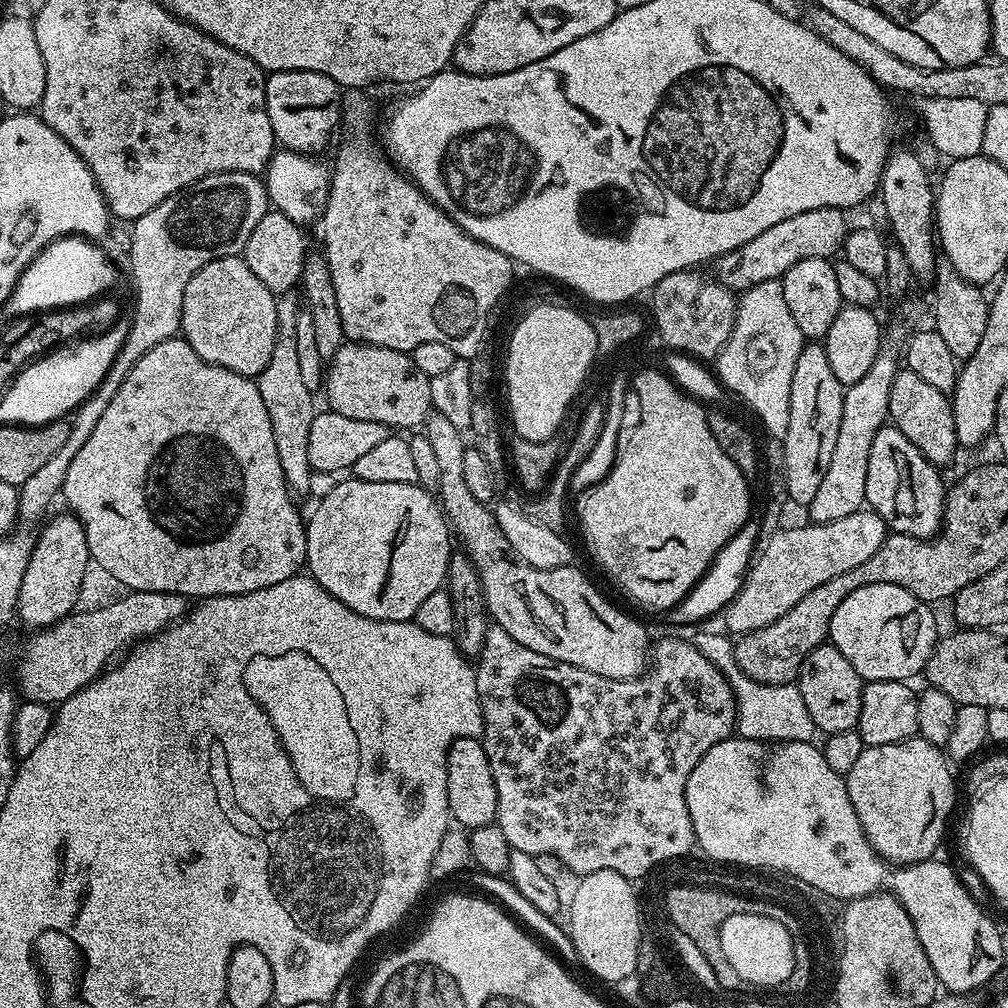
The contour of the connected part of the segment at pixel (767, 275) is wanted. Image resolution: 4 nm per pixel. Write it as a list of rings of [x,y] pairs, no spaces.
[[[838,208],[822,210],[806,210],[806,214],[794,214],[794,218],[786,218],[786,222],[778,222],[778,226],[770,226],[770,230],[762,230],[758,238],[750,238],[733,252],[715,261],[715,279],[725,288],[731,288],[739,294],[745,288],[761,284],[767,280],[780,280],[794,262],[802,262],[802,258],[822,258],[827,260],[835,257],[844,247],[844,237],[850,231],[850,224],[844,221],[845,213]]]

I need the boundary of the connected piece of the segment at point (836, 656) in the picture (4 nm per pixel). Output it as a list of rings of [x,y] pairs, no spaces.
[[[830,642],[819,644],[802,662],[798,687],[802,694],[802,702],[806,702],[806,710],[810,710],[810,718],[816,723],[821,733],[853,731],[860,723],[862,710],[862,690],[865,681],[850,666],[850,658],[842,654]]]

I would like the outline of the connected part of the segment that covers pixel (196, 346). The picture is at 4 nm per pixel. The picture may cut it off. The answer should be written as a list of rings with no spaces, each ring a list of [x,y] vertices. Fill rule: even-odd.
[[[227,256],[211,260],[186,286],[186,294],[182,298],[182,314],[180,326],[183,339],[187,340],[200,359],[208,364],[217,364],[226,370],[234,370],[243,376],[259,377],[260,372],[270,362],[270,350],[274,350],[276,331],[278,330],[278,314],[276,313],[277,297],[262,281],[250,271],[250,266],[240,256]]]

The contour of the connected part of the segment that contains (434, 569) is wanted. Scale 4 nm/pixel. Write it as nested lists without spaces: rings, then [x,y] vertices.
[[[355,478],[344,479],[336,483],[334,490],[330,490],[330,494],[321,496],[315,501],[316,509],[313,510],[312,517],[310,515],[307,517],[307,571],[310,573],[312,579],[319,582],[331,596],[338,598],[338,602],[350,606],[350,610],[354,610],[366,618],[389,620],[390,622],[412,620],[415,617],[418,606],[422,606],[423,600],[429,594],[434,594],[434,590],[445,587],[448,578],[448,563],[452,561],[454,555],[454,549],[452,549],[454,536],[450,531],[448,517],[444,515],[444,509],[438,503],[437,497],[429,489],[421,487],[418,483],[399,484],[398,482],[366,482],[365,480],[357,480]]]

